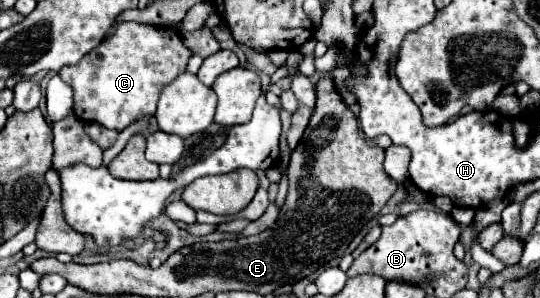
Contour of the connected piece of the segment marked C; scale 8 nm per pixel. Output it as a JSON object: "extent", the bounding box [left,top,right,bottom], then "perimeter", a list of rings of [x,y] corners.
{"extent":[58,23,192,131],"perimeter":[[[120,23],[114,35],[102,41],[76,65],[64,67],[58,75],[74,89],[74,113],[82,121],[96,121],[108,129],[124,131],[134,121],[156,113],[156,101],[164,85],[186,71],[192,53],[186,49],[174,27],[144,23]]]}

